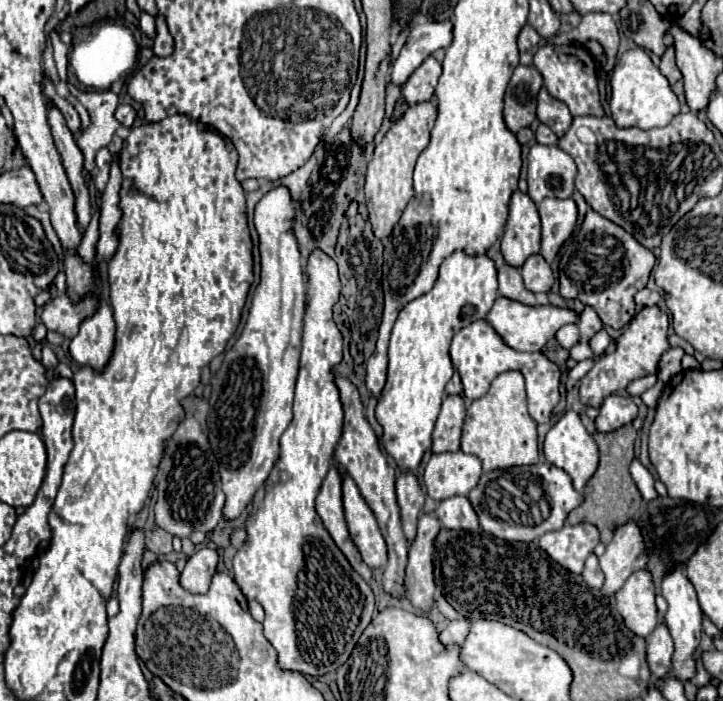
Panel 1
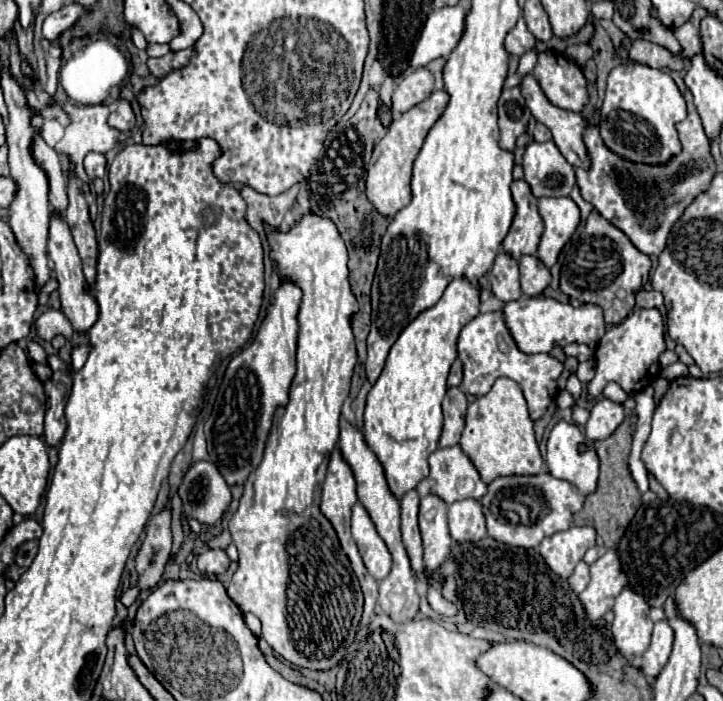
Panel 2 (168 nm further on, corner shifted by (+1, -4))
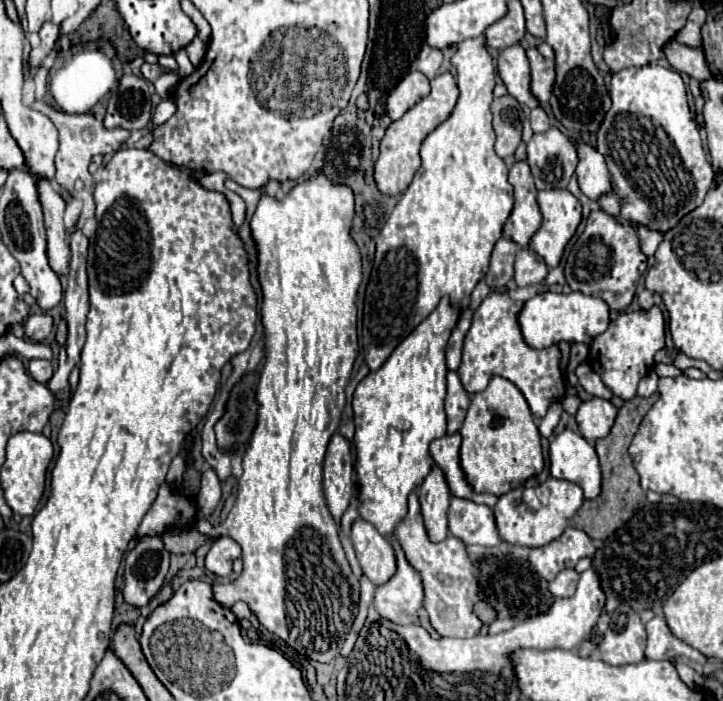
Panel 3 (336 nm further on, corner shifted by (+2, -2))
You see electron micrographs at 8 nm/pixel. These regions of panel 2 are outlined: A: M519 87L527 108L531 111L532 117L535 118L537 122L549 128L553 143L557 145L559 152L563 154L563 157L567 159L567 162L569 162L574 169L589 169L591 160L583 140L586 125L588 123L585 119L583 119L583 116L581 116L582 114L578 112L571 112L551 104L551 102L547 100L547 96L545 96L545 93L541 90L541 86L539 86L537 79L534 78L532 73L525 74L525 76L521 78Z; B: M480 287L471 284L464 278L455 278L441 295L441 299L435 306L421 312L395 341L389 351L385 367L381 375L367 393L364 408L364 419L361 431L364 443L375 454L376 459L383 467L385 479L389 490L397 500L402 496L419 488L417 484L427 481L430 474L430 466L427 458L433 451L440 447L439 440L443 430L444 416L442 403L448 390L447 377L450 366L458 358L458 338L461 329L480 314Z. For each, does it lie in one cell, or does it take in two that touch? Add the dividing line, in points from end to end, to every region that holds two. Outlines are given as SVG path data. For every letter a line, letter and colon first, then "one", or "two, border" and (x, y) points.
A: one
B: one

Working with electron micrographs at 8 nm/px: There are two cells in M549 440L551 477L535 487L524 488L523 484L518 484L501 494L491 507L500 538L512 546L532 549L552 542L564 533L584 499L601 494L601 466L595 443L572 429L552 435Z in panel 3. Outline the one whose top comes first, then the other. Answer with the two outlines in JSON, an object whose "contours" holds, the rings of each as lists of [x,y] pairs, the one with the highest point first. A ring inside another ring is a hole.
{"contours":[[[[572,429],[552,435],[549,440],[551,477],[578,484],[584,499],[598,497],[601,494],[601,466],[595,443]]],[[[549,477],[535,487],[524,488],[523,484],[516,485],[514,489],[501,494],[491,510],[494,513],[498,534],[503,542],[532,549],[545,546],[562,535],[570,519],[583,503],[583,490],[578,484]]]]}

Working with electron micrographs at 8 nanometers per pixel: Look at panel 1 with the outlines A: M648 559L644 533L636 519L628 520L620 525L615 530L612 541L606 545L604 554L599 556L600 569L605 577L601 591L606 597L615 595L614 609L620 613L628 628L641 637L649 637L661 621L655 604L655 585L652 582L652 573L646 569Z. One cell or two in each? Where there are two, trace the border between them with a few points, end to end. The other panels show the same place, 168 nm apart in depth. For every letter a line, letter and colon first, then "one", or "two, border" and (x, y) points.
A: two, border (645, 567), (636, 569), (623, 582), (615, 594)

